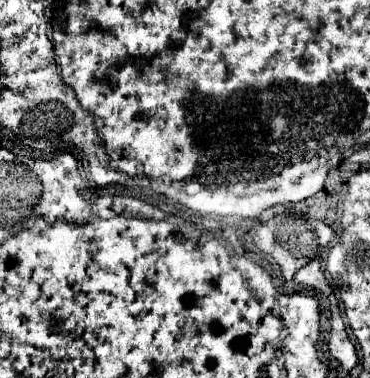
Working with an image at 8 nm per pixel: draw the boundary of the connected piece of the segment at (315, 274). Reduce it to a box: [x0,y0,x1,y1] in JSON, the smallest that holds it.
[295,258,331,294]

